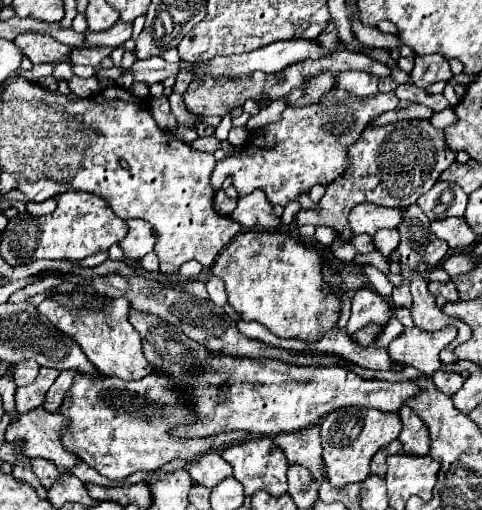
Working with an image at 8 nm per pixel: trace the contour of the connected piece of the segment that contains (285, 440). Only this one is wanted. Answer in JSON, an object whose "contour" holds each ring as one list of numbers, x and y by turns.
{"contour":[[319,425,307,427,305,431,293,431,289,435,277,435,273,437,275,445,283,449,283,453,289,459,289,465,297,463,301,467,307,467,315,479,317,485,321,485,323,479,323,459,321,459,321,439,319,439]]}

